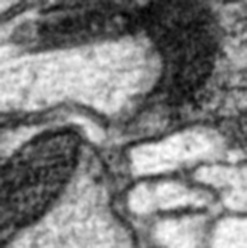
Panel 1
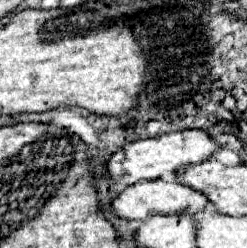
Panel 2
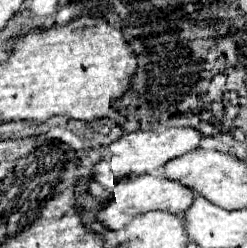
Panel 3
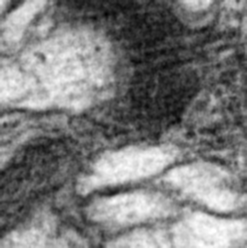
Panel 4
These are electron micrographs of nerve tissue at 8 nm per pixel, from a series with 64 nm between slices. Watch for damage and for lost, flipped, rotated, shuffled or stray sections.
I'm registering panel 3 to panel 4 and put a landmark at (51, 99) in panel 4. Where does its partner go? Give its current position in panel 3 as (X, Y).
(51, 107)

